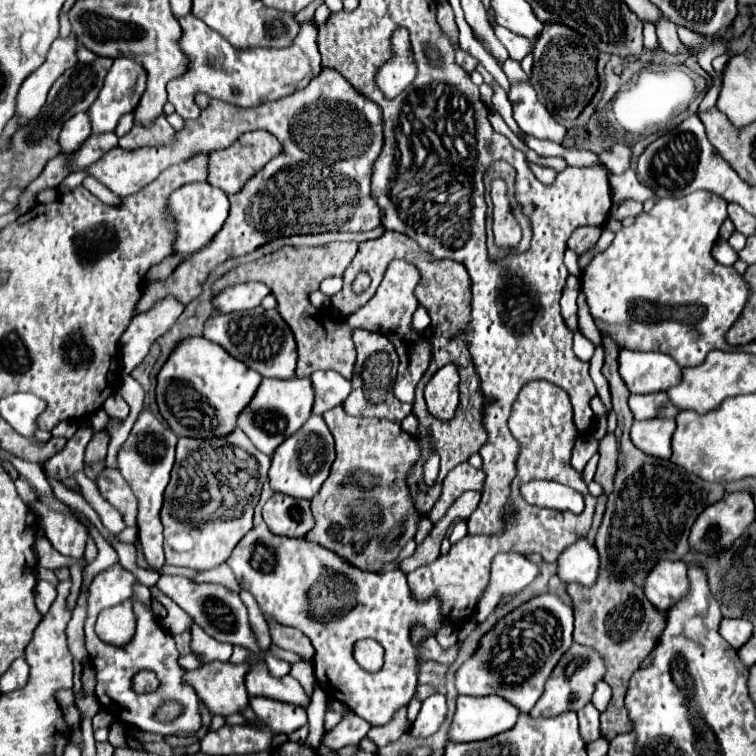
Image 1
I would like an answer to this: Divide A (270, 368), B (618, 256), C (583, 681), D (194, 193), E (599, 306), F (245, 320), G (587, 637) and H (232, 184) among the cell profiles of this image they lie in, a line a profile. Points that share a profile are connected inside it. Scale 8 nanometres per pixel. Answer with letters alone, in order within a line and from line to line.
A F
B E
C
D
G
H

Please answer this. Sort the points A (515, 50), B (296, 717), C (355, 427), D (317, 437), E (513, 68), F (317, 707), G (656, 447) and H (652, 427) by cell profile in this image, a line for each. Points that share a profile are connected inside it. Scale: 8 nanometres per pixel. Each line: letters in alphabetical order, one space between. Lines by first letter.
A
B
C
D
E
F
G H

